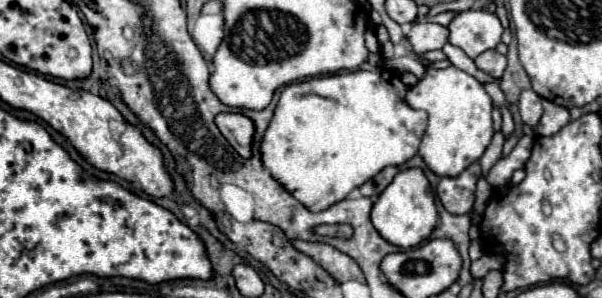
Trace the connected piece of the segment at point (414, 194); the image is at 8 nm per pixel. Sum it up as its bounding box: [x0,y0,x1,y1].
[372,167,438,249]

